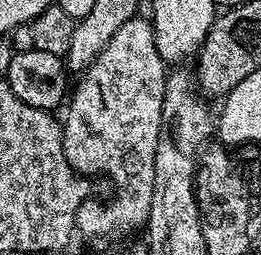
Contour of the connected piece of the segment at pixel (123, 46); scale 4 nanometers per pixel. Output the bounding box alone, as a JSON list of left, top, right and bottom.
[63,17,167,239]

